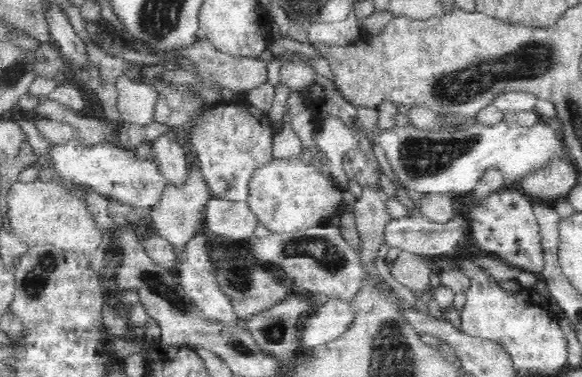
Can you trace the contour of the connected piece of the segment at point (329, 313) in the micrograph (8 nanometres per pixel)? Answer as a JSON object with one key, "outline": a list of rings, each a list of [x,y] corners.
{"outline":[[[329,300],[321,303],[317,312],[305,320],[303,329],[299,330],[299,349],[297,354],[305,354],[307,351],[335,341],[341,337],[353,319],[353,310],[349,303],[339,302],[339,300]]]}

